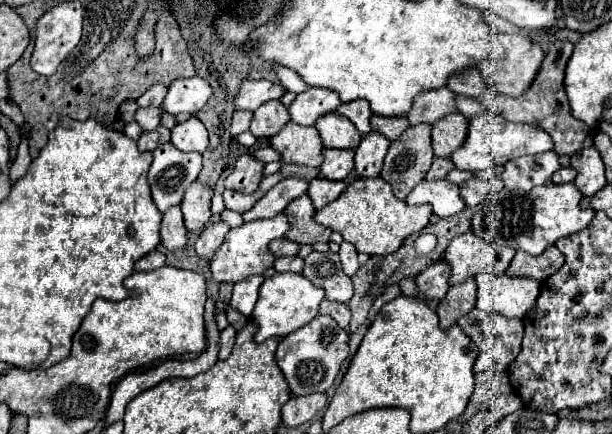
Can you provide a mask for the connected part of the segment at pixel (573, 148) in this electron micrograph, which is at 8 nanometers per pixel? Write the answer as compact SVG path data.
M555 40L549 48L549 54L543 60L543 66L535 78L535 82L529 86L529 90L519 96L519 98L509 98L499 94L497 90L489 90L481 102L489 108L489 110L497 110L499 114L503 114L507 120L513 122L521 122L521 124L537 124L539 128L543 128L545 132L549 132L549 136L553 138L553 152L557 152L559 156L573 156L575 152L579 152L585 146L593 144L593 136L595 130L589 128L585 122L573 118L569 102L567 102L567 94L563 88L563 76L565 76L565 68L567 62L571 58L573 52L573 44L571 42L559 42Z

